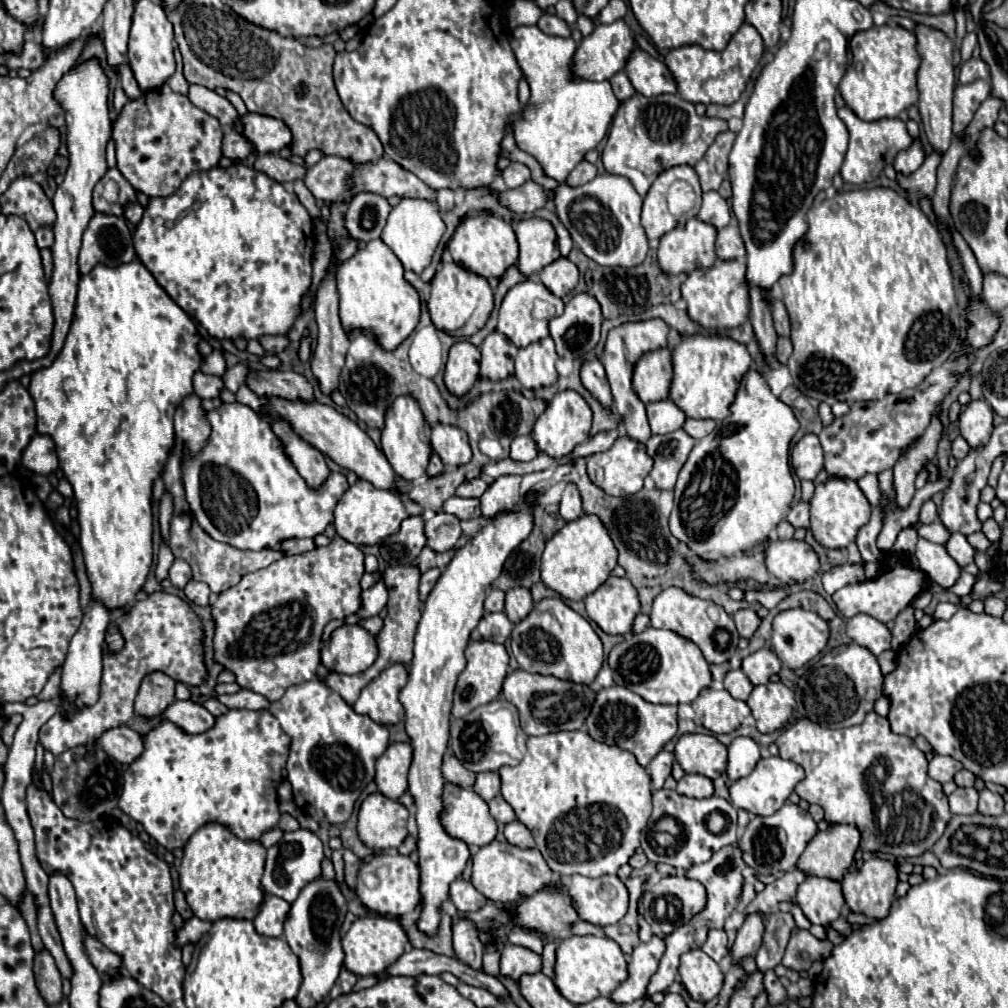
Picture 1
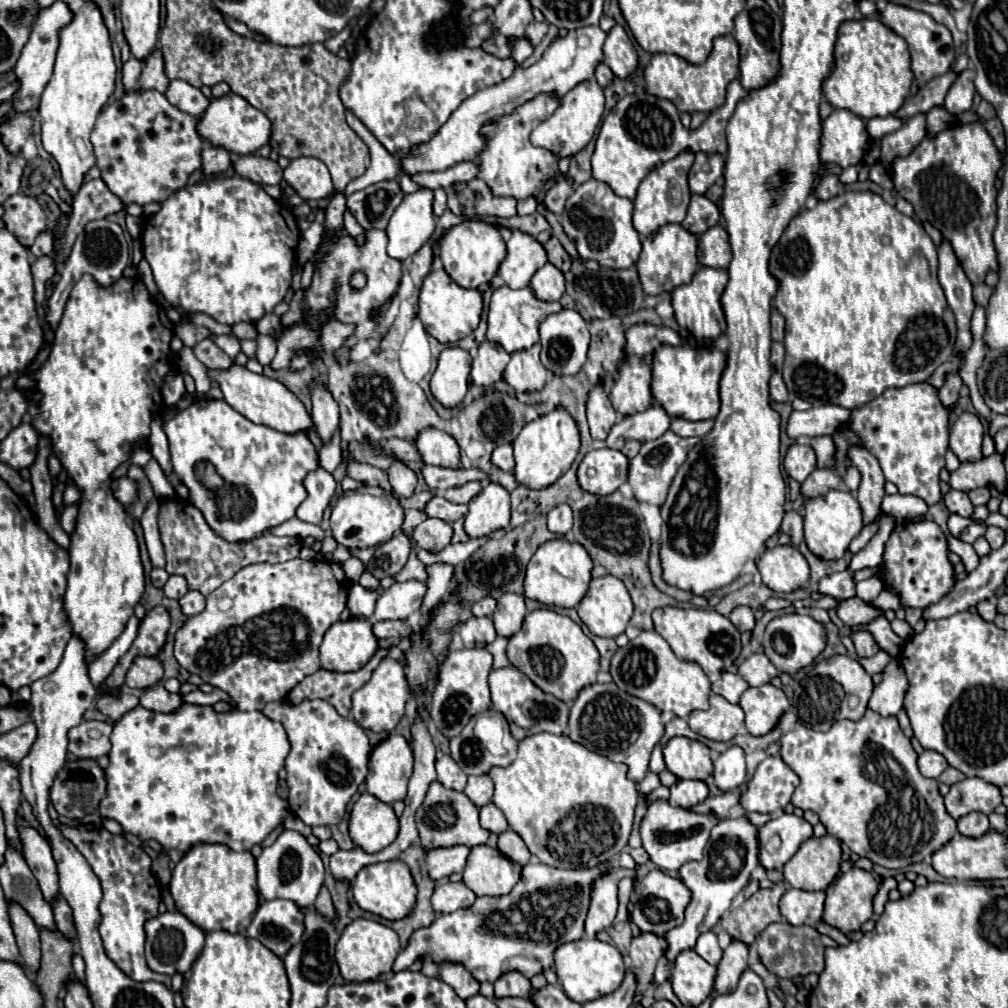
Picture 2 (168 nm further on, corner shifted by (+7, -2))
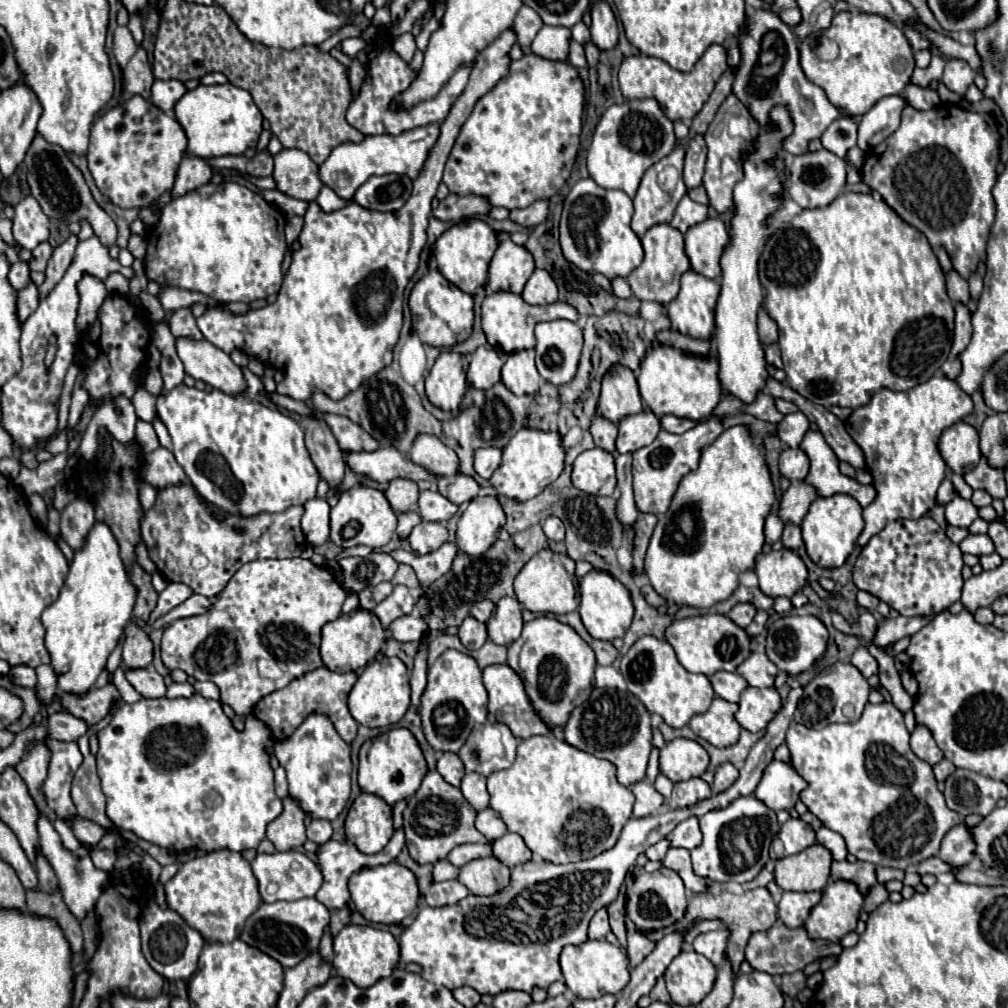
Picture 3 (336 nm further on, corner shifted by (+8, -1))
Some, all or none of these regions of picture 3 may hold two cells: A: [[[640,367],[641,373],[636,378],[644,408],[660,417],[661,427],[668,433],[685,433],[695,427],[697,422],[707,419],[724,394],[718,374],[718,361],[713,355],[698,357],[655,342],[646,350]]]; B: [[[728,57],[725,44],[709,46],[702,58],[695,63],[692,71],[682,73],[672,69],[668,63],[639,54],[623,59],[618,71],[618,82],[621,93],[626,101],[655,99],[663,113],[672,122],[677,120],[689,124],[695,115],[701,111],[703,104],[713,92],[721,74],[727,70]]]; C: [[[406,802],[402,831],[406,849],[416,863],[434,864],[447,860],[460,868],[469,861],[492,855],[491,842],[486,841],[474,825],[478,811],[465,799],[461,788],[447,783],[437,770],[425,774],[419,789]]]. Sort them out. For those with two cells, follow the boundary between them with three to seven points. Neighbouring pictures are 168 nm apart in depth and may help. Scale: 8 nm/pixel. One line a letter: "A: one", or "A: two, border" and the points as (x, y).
A: two, border (660, 417), (665, 414), (674, 414), (691, 418), (696, 422)
B: one
C: two, border (484, 840), (458, 844), (448, 853), (446, 859)

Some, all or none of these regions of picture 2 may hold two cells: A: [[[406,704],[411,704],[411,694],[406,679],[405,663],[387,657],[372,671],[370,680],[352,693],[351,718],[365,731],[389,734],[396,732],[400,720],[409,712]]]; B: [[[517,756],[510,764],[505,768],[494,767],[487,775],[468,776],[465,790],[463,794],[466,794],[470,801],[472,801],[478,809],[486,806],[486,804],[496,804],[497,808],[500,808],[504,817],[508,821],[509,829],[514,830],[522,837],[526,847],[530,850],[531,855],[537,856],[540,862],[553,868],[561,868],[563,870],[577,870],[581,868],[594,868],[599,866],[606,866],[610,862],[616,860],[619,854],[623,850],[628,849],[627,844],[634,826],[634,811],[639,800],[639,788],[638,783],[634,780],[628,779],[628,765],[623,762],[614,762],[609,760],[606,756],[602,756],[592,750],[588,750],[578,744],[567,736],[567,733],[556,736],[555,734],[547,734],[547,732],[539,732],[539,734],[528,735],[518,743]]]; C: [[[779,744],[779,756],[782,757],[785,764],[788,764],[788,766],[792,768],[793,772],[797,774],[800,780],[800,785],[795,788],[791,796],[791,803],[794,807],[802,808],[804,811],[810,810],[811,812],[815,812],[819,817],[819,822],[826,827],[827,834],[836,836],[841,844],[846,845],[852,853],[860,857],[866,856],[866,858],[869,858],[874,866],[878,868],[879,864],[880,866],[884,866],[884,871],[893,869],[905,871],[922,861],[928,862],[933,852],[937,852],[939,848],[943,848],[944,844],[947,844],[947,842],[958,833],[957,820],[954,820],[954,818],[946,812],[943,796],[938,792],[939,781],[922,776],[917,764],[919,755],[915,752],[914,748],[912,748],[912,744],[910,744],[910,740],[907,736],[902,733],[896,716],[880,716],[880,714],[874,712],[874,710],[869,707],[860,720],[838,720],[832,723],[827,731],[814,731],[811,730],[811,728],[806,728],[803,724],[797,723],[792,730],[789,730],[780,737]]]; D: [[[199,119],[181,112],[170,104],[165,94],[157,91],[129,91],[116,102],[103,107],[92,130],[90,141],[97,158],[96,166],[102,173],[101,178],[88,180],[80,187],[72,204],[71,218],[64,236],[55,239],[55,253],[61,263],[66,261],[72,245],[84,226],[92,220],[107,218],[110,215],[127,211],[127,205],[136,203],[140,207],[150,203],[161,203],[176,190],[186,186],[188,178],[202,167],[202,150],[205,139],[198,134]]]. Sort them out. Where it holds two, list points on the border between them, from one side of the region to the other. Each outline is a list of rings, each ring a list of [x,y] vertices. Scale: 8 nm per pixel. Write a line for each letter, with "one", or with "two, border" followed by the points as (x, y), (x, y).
A: one
B: two, border (486, 775), (494, 786), (493, 802)
C: one
D: two, border (101, 176), (107, 187), (127, 204)

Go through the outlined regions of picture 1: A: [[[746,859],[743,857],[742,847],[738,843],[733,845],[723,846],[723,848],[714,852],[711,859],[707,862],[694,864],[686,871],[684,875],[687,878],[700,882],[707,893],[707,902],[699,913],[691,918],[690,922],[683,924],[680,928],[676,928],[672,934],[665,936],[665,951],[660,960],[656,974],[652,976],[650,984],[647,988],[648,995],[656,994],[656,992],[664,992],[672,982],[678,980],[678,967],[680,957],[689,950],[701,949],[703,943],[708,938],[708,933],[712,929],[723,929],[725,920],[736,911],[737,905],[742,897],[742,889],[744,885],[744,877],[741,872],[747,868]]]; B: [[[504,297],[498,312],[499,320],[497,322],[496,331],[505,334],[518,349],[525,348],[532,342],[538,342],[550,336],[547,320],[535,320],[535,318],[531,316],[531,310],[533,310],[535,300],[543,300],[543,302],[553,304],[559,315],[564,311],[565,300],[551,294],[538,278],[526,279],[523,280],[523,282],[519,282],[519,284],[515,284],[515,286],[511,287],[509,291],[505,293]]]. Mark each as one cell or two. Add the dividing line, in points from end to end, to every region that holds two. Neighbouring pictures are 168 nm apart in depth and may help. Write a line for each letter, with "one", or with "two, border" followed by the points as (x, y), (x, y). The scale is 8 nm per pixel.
A: one
B: one

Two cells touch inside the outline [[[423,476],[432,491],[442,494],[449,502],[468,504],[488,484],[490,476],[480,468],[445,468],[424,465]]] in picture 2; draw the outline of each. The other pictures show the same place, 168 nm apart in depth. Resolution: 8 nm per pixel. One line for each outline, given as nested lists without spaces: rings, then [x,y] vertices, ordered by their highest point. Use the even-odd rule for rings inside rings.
[[[424,465],[423,476],[426,484],[432,491],[442,494],[448,488],[462,486],[470,481],[480,482],[482,485],[488,484],[490,476],[480,470],[480,468],[445,468],[432,465]]]
[[[470,481],[462,486],[448,488],[442,495],[446,500],[449,500],[449,502],[468,504],[474,496],[477,496],[477,494],[482,491],[482,487],[483,485],[480,482]]]

